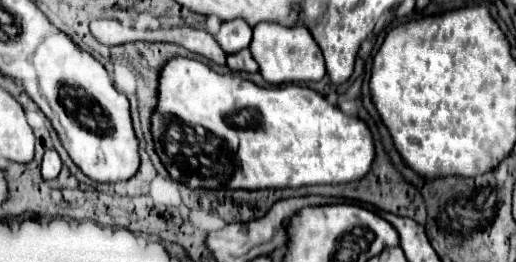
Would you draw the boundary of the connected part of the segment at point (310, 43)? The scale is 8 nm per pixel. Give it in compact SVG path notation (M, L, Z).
M260 22L254 26L250 52L258 62L260 74L270 84L284 82L318 82L326 74L322 50L304 26L282 26L276 22Z

